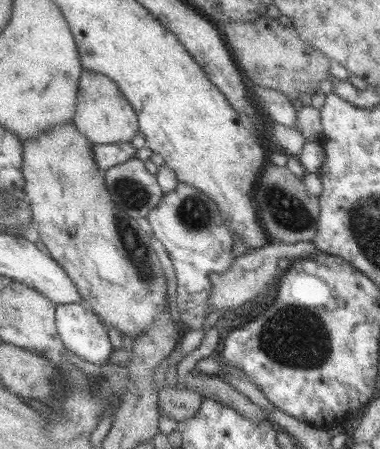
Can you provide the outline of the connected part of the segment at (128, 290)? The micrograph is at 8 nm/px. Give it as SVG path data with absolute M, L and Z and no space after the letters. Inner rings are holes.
M72 123L56 125L37 139L23 142L24 191L32 210L32 223L49 255L75 283L85 305L106 325L116 327L122 336L137 339L165 310L168 303L167 275L151 245L151 235L141 229L135 218L115 206L107 189L105 174L92 152L93 144Z

